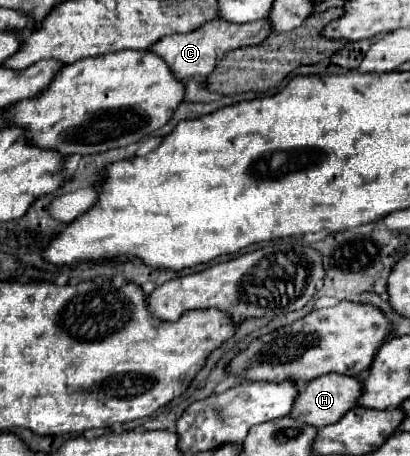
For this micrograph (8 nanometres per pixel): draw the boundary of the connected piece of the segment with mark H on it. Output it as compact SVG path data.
M335 373L321 375L307 381L305 389L299 391L289 417L311 427L331 425L355 407L355 397L359 397L359 379Z

